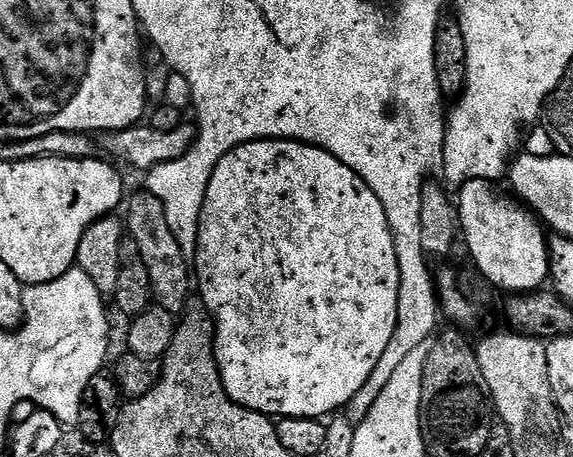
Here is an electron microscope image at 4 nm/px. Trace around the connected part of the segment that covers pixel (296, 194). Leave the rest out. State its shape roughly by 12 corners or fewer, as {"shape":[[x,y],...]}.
{"shape":[[290,139],[209,177],[234,403],[323,419],[397,329],[373,189]]}

